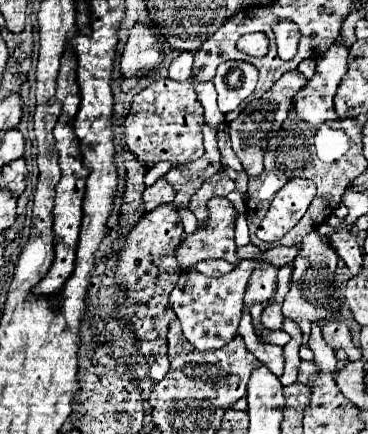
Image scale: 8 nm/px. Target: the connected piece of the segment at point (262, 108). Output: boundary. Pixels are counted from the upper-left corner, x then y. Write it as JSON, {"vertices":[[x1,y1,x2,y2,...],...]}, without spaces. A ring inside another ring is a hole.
{"vertices":[[291,70,291,72,283,74,259,100,247,102,245,108,239,112,239,116,229,124,229,134,231,134,233,150,235,150,239,162,243,164,243,168,247,170,249,176,257,176,257,174,263,172,263,152,267,148,267,142,281,128,283,120,289,116,291,100,295,96,295,92,299,88,303,88,305,82,307,80,297,70]]}

